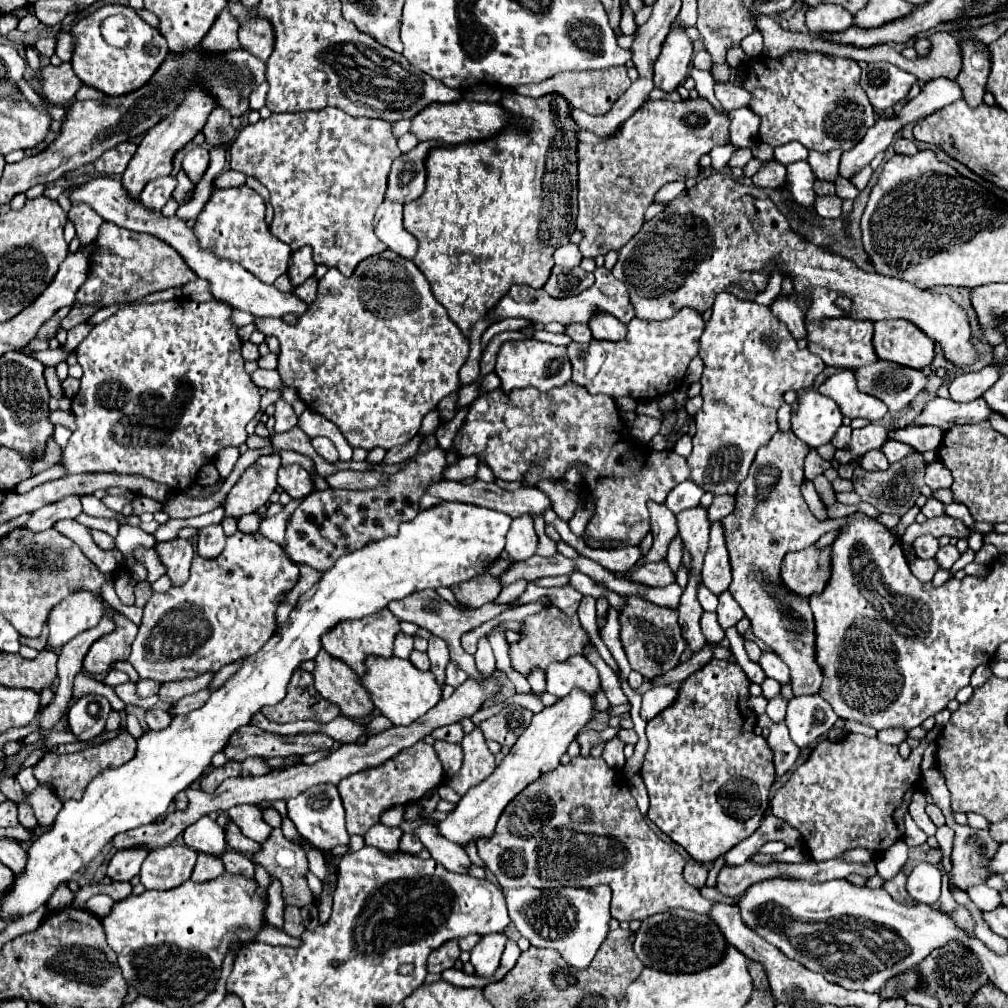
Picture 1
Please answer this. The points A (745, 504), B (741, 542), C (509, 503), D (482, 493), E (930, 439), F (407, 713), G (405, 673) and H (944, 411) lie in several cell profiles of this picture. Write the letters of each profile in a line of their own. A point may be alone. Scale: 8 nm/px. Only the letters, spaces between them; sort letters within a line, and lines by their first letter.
A B
C D
E
F G
H

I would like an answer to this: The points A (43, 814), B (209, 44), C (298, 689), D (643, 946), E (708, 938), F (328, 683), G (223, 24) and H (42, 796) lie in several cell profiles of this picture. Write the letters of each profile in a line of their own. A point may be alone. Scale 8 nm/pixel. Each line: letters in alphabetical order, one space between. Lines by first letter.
A H
B G
C
D E
F

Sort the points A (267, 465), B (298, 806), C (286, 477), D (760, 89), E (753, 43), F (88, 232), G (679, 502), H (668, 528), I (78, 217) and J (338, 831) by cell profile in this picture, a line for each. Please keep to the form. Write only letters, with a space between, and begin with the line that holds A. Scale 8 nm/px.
A
B J
C
D
E
F I
G
H

